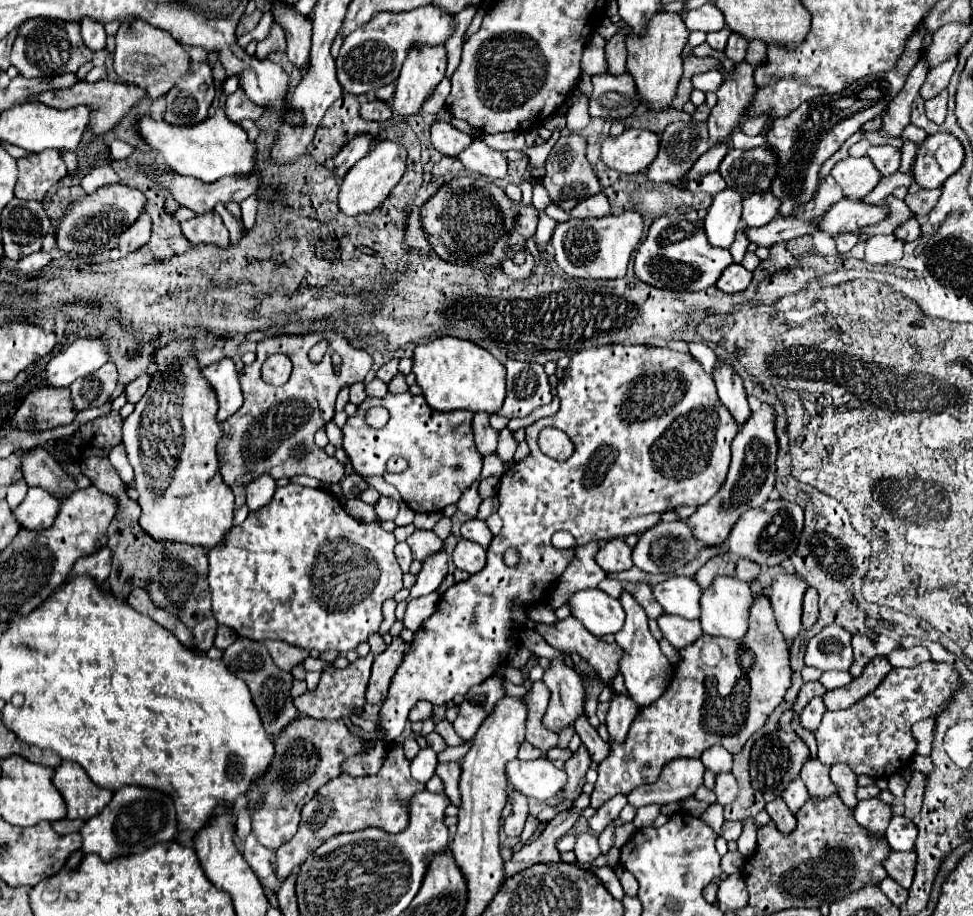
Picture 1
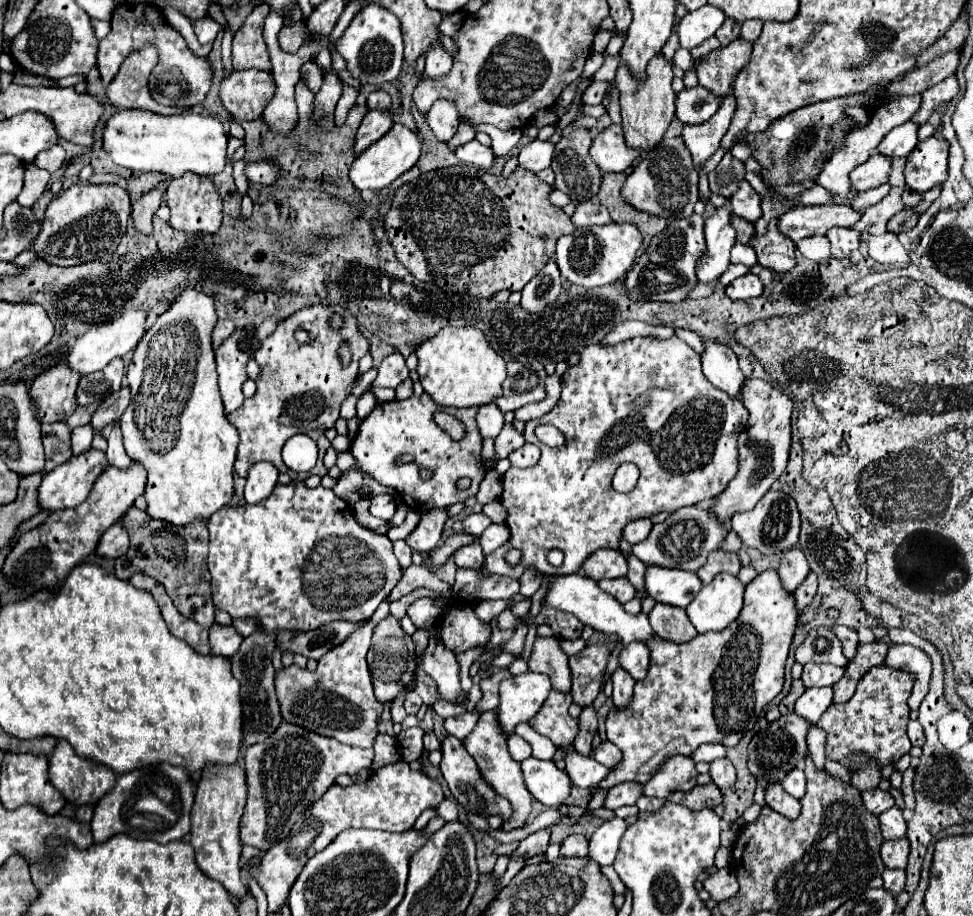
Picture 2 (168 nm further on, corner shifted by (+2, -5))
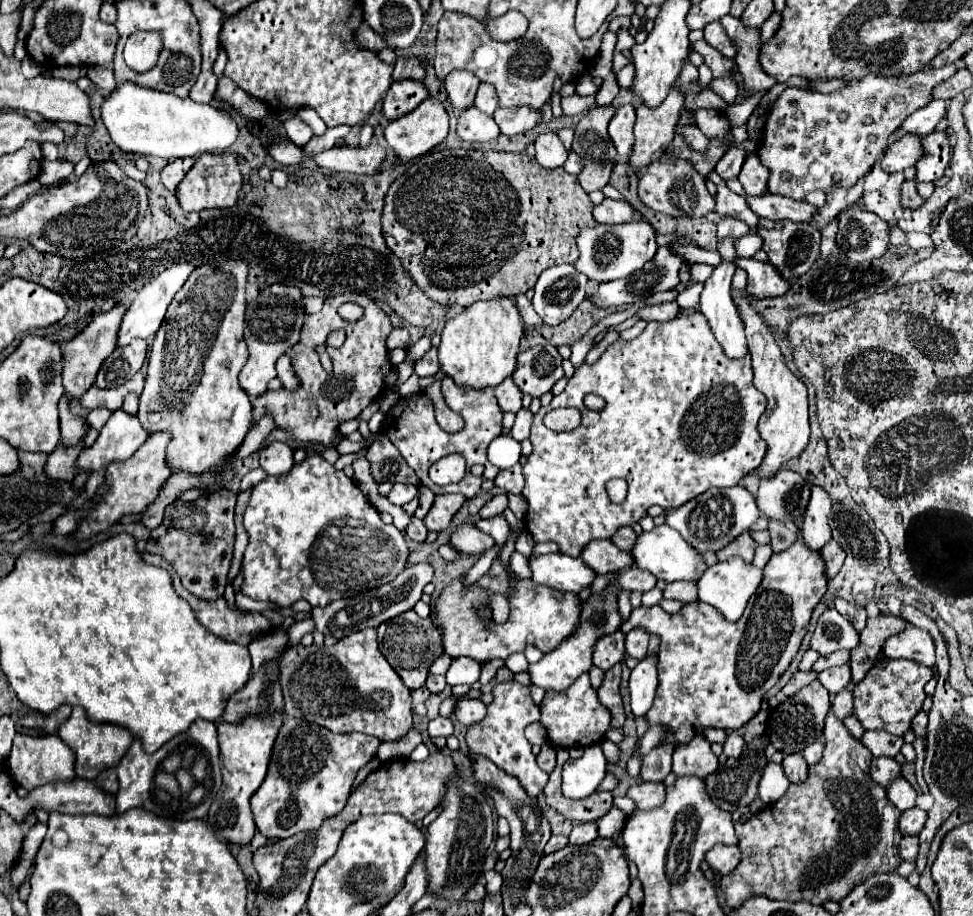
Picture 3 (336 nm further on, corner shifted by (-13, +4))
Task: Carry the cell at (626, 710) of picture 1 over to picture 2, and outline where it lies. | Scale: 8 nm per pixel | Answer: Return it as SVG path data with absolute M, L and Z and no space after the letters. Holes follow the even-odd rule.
M616 668L616 672L612 674L612 682L614 682L614 694L612 694L614 706L626 708L632 700L632 688L636 680L632 680L632 676L624 668Z

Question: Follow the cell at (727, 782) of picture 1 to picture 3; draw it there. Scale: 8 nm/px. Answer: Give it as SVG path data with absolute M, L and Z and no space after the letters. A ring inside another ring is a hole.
M731 731L731 733L729 733L729 737L727 737L727 741L723 743L723 753L725 753L727 757L739 759L739 757L741 757L741 753L743 753L743 749L745 749L743 737L741 737L737 731Z

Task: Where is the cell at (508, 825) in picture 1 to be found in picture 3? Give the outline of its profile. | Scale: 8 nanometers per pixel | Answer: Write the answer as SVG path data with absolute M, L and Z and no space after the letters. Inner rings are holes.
M515 681L499 683L493 689L493 697L495 697L493 703L487 705L485 719L471 725L469 731L467 731L469 753L471 753L471 757L483 755L483 757L491 759L499 769L517 777L529 793L539 793L545 787L545 783L549 779L549 773L545 773L537 765L535 755L531 753L531 743L523 735L523 731L529 723L539 721L539 707L533 703L529 687L523 687Z

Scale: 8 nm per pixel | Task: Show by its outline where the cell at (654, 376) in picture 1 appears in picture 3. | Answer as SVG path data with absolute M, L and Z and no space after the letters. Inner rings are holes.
M691 313L691 315L679 315L677 319L673 321L667 321L667 323L657 323L657 321L651 321L647 323L645 331L635 337L633 341L623 341L623 339L617 339L613 345L607 347L607 351L599 357L597 363L593 365L587 365L583 363L581 367L577 367L575 375L569 379L565 391L557 397L553 397L553 401L547 405L547 407L541 407L539 413L535 415L535 421L533 421L533 427L531 427L531 443L533 443L533 453L527 457L527 463L523 465L523 477L525 477L525 487L523 487L523 497L525 501L529 503L529 515L525 517L525 527L529 529L531 537L533 537L533 543L545 543L545 541L555 541L559 545L559 551L565 553L565 555L571 555L571 557L579 557L583 547L587 547L591 541L595 539L611 539L611 535L619 529L619 527L633 527L635 523L639 523L645 515L647 515L647 509L653 507L653 505L661 505L663 509L671 511L671 509L677 509L681 507L683 503L687 503L689 499L705 493L707 489L711 487L719 487L719 489L725 489L725 487L733 487L739 483L741 477L749 475L755 467L759 467L759 463L763 461L763 455L765 455L765 443L763 439L759 437L757 433L757 421L759 417L763 415L765 411L765 395L755 391L753 387L753 371L751 371L751 357L747 355L747 359L741 359L741 361L735 361L735 359L727 359L723 355L723 349L719 347L719 343L715 341L711 329L709 329L709 323L707 319L701 315L701 313ZM589 393L595 393L599 397L605 399L605 409L603 411L591 411L583 405L583 399L589 395ZM557 407L575 407L581 411L581 425L569 433L555 433L551 429L547 429L543 425L543 417L545 413L557 409ZM613 477L621 477L629 483L629 491L627 491L627 497L623 503L613 503L605 491L605 483Z

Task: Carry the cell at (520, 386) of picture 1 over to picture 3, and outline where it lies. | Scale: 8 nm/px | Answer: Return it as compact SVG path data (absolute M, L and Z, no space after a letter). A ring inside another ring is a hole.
M537 345L517 357L517 371L513 375L521 393L541 397L551 391L555 381L563 377L561 355L553 345Z

